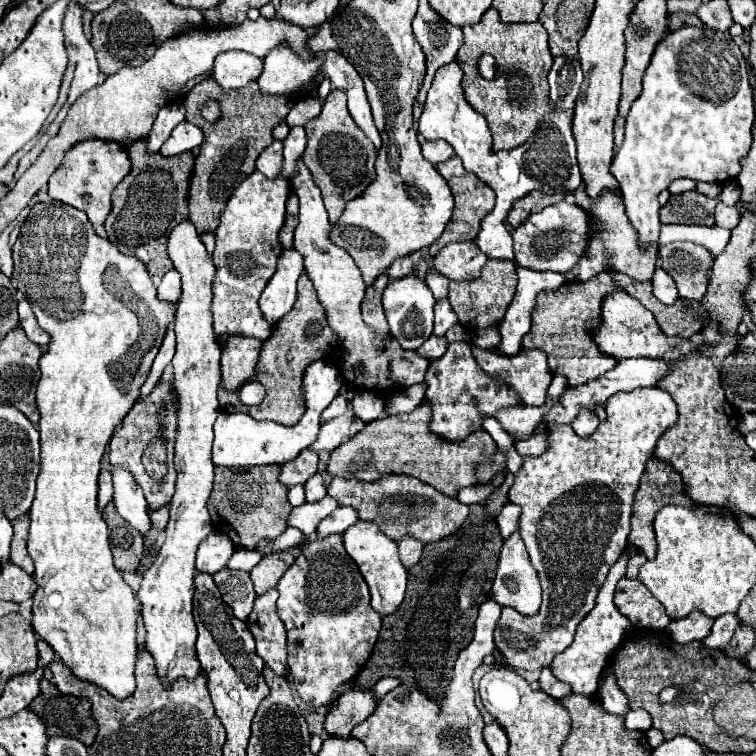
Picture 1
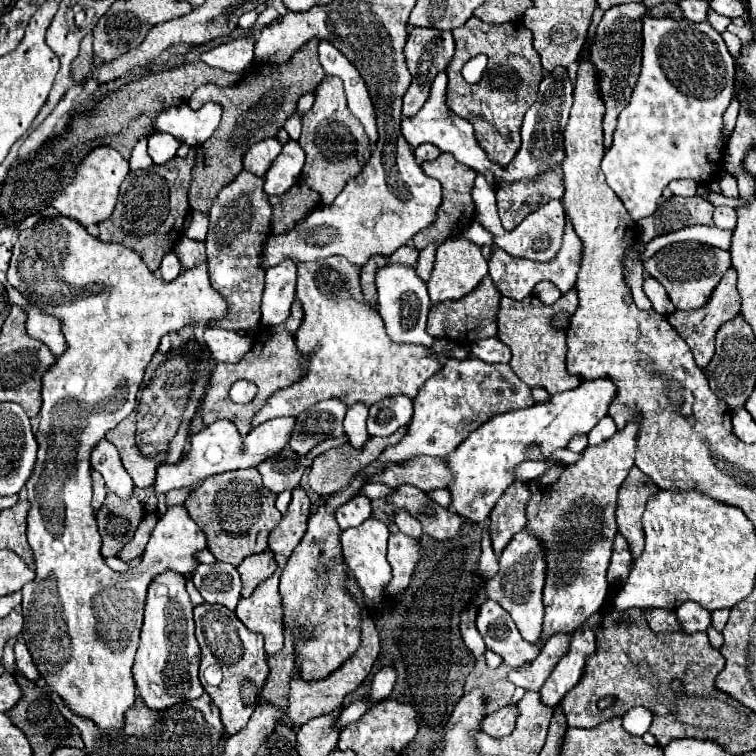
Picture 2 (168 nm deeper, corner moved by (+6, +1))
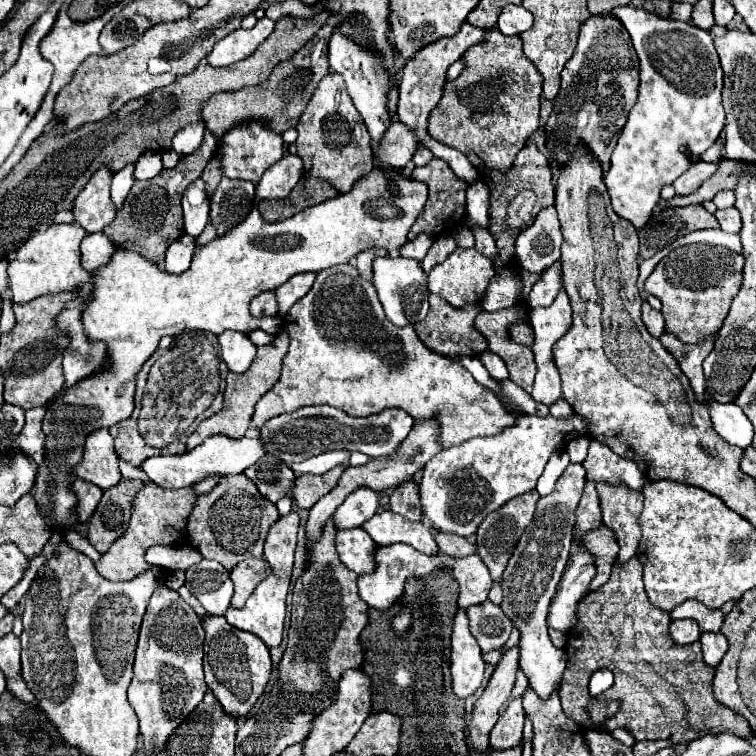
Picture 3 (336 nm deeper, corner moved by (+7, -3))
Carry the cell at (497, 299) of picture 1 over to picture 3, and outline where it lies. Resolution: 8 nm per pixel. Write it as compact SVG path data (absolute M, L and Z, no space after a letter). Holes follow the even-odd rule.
M430 295L430 311L428 311L428 317L424 321L420 321L420 325L414 325L414 331L416 335L420 337L420 341L440 353L440 355L446 355L446 357L454 357L454 355L480 355L482 351L488 349L488 341L484 339L484 335L478 331L476 333L476 327L474 327L474 321L476 321L476 315L482 311L482 305L480 303L468 303L464 307L452 307L450 303L446 303L442 297L438 295Z

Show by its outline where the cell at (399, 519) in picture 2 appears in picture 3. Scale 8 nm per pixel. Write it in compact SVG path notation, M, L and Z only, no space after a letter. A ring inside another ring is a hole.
M414 479L406 481L404 485L396 487L390 505L394 505L394 513L406 517L408 521L420 521L422 519L422 505L420 505L420 495L418 495L418 485Z

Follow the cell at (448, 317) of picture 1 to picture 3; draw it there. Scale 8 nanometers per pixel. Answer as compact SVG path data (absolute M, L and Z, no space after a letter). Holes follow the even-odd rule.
M458 247L452 255L448 255L448 259L444 263L436 265L428 273L428 289L430 289L430 293L444 297L448 303L452 303L452 307L462 307L466 303L482 301L488 281L492 277L494 277L494 267L488 257L478 253L474 247L470 247L470 249Z

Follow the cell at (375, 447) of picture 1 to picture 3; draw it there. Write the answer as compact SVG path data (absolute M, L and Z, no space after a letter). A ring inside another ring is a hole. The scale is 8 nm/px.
M336 465L334 469L330 469L324 475L300 475L294 483L294 501L298 503L300 509L312 509L312 505L324 497L326 493L330 493L330 489L336 487L336 481L340 479L340 475L344 473L346 465Z

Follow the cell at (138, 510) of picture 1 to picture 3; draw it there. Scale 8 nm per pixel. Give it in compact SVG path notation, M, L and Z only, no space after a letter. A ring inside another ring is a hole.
M98 429L88 435L82 463L74 469L76 477L98 485L100 489L108 489L120 483L122 475L118 469L118 455L112 445L112 437L108 429Z

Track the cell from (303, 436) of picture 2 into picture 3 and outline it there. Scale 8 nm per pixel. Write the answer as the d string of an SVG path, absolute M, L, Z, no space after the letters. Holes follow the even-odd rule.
M312 405L274 417L272 421L268 421L268 425L264 425L264 429L260 429L260 439L264 441L268 453L274 453L288 465L332 449L362 451L370 457L390 457L400 441L406 439L412 425L414 419L404 413L404 409L384 409L380 413L374 413L372 417L356 419L328 405Z

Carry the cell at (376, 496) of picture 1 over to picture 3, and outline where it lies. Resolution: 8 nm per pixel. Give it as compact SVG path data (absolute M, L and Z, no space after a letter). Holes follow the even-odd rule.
M432 531L432 535L440 551L450 557L466 557L476 553L476 545L470 543L466 537L460 537L456 533L444 533L444 531Z

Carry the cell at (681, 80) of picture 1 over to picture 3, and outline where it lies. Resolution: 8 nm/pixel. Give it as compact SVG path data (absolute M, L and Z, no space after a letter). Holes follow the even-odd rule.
M632 5L614 9L610 15L618 17L632 37L634 49L640 59L640 89L638 101L628 113L628 121L620 131L616 149L612 153L612 165L604 179L614 211L636 225L636 229L640 229L652 215L662 187L674 183L684 171L688 171L690 165L718 139L724 129L724 109L720 99L722 65L712 35L696 25L676 19L664 19Z

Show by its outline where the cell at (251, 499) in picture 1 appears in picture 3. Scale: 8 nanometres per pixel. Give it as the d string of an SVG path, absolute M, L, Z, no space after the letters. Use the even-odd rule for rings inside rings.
M244 473L236 477L222 477L212 491L198 497L186 523L188 543L196 547L204 559L214 559L232 571L244 559L262 557L266 533L278 517L276 505L262 497L252 479L248 479Z

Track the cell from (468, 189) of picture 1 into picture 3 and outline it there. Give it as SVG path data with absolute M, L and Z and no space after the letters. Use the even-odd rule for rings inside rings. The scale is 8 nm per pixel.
M432 159L428 165L416 167L410 177L416 179L416 181L424 181L428 185L430 195L428 195L428 205L424 207L424 213L420 213L420 217L412 225L408 239L416 239L416 235L420 235L420 233L426 233L426 235L432 235L432 237L440 237L444 233L454 235L460 227L464 227L468 183L464 179L456 177L454 171L448 167L448 163L444 163L442 159Z

